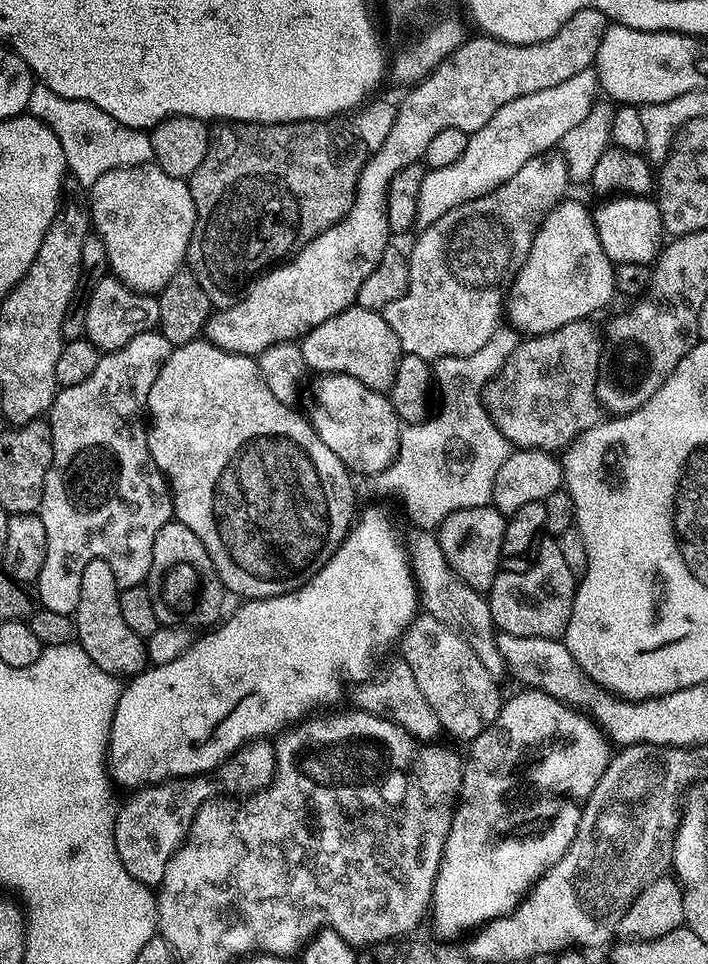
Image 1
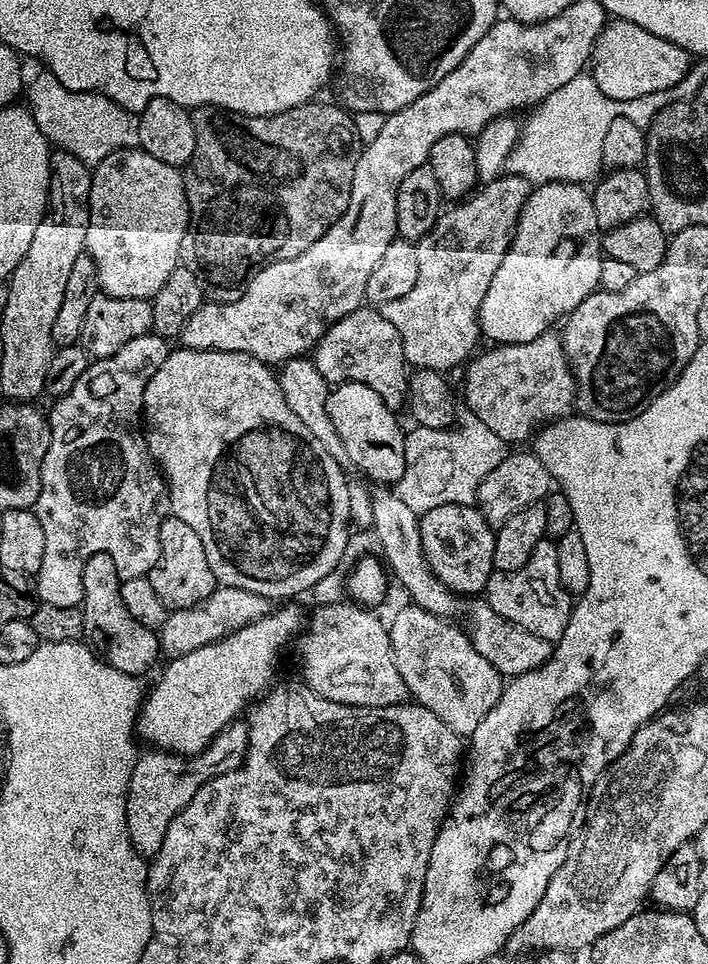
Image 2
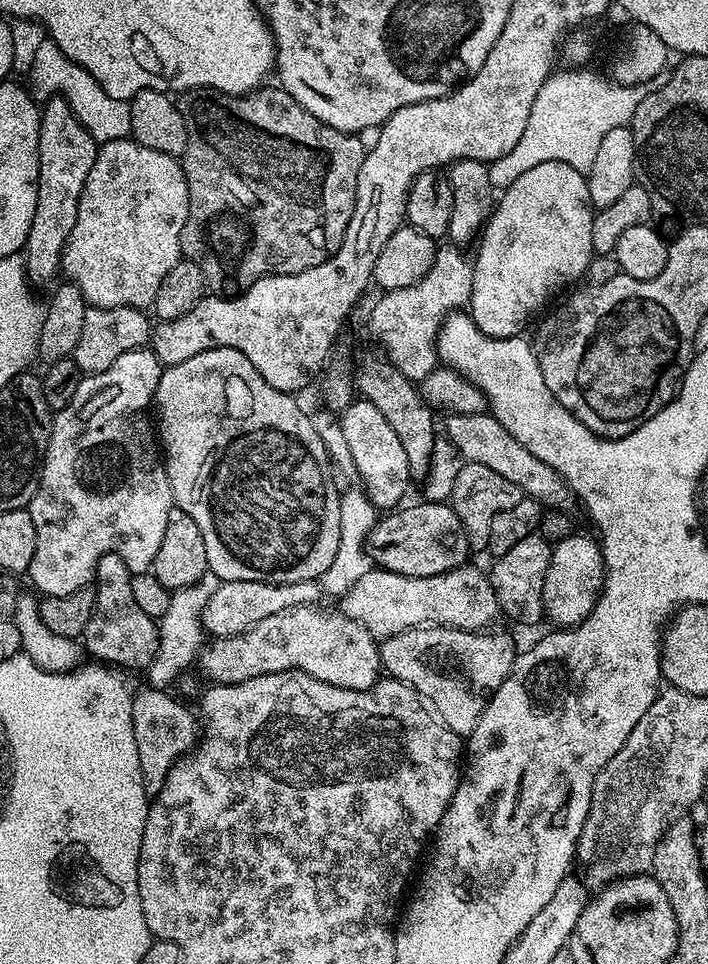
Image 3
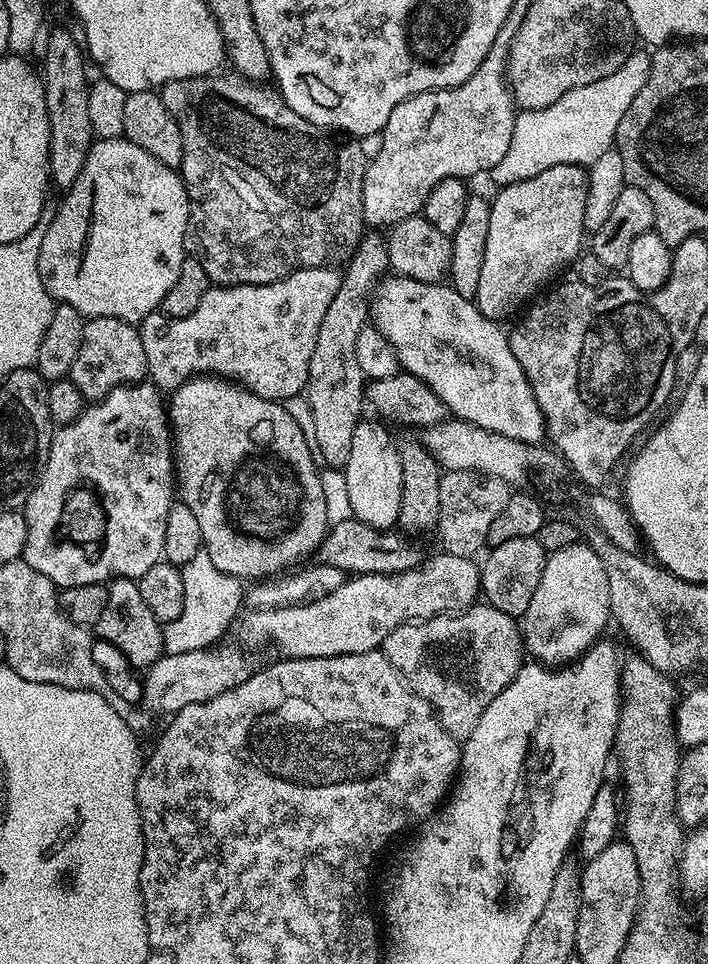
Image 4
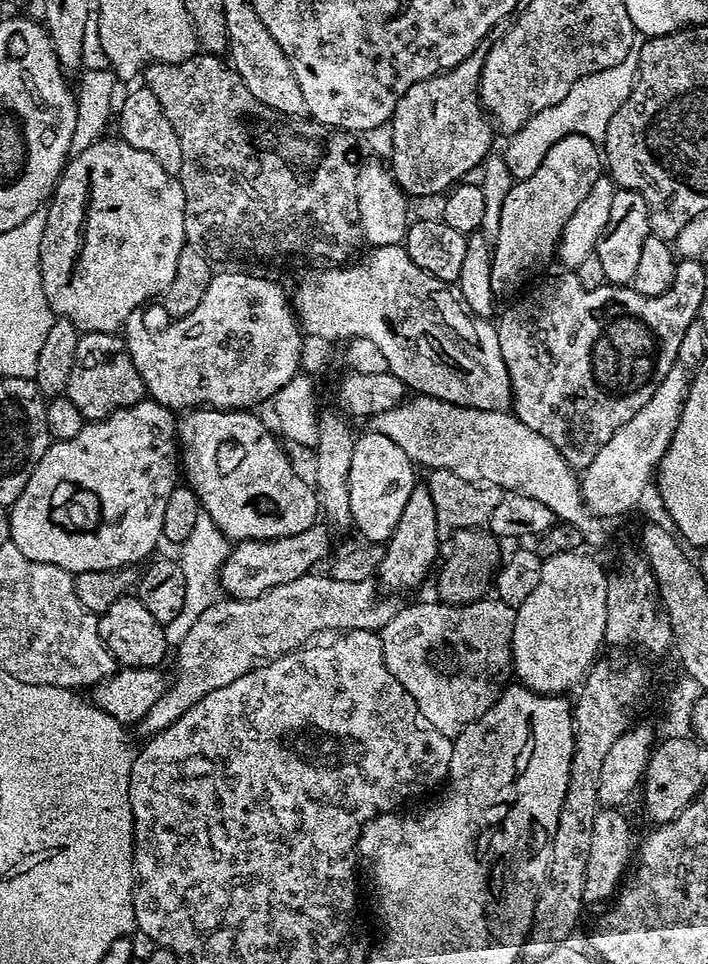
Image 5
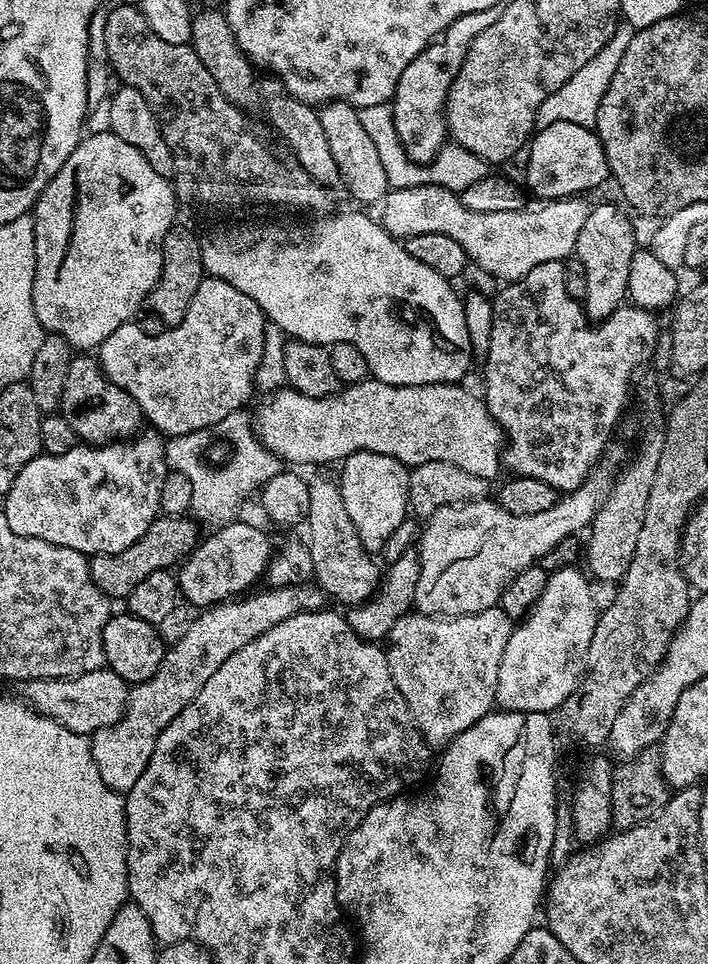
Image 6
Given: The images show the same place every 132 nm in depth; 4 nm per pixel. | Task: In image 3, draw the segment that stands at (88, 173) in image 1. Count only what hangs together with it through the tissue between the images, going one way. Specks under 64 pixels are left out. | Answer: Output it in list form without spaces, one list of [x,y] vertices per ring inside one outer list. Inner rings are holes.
[[[45,38],[35,52],[34,64],[26,73],[26,80],[29,80],[27,83],[30,85],[32,99],[37,102],[50,100],[55,95],[63,96],[78,122],[82,122],[82,126],[96,140],[97,145],[131,137],[129,101],[110,98],[104,87],[84,67],[62,54],[60,47],[51,38]]]

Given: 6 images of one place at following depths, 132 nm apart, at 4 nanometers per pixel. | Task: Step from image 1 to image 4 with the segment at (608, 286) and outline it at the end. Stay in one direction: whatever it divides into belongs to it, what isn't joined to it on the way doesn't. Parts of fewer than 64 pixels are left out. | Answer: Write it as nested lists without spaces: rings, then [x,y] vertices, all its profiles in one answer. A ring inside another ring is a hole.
[[[559,164],[550,166],[550,170],[542,170],[542,174],[534,178],[526,178],[517,184],[505,184],[497,191],[500,193],[496,197],[491,197],[490,234],[486,234],[486,254],[474,301],[481,314],[497,322],[503,321],[503,316],[510,315],[515,308],[523,309],[527,296],[535,297],[535,292],[551,276],[558,275],[568,263],[569,267],[581,255],[586,244],[584,215],[589,187],[589,173],[581,165]]]

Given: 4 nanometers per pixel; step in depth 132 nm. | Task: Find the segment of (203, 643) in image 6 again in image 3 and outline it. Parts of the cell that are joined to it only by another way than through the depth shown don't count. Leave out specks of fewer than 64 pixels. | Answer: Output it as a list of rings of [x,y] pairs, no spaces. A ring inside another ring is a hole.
[[[461,566],[433,576],[403,576],[371,570],[339,597],[338,608],[344,615],[366,626],[377,642],[408,628],[425,626],[478,632],[492,626],[488,624],[501,615],[500,603],[496,601],[489,573],[468,567]]]

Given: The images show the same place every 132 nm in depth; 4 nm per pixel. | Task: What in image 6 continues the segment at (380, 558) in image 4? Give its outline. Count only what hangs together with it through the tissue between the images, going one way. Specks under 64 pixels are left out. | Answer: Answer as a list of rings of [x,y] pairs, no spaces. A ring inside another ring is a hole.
[[[235,522],[224,527],[217,527],[211,534],[199,541],[179,565],[178,579],[180,594],[188,600],[196,610],[211,608],[215,605],[231,601],[241,594],[247,593],[256,579],[263,577],[268,571],[268,563],[274,555],[274,543],[260,528],[252,524]]]

